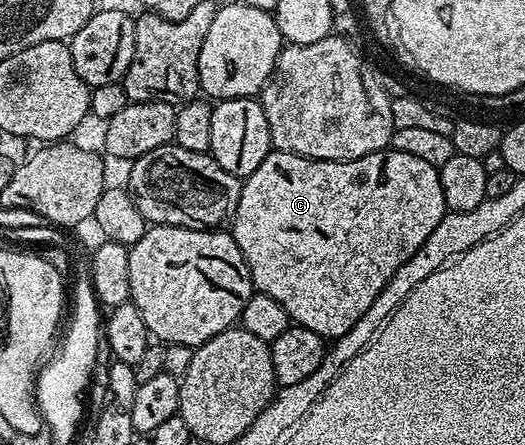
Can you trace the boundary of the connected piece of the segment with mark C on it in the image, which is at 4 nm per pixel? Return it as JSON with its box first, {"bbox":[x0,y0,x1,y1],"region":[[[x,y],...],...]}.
{"bbox":[229,148,448,340],"region":[[[388,148],[357,160],[330,162],[272,149],[257,164],[257,172],[242,179],[229,232],[249,264],[256,291],[273,296],[294,325],[304,326],[324,340],[334,340],[345,336],[365,316],[381,288],[425,244],[429,232],[448,212],[439,167],[425,164],[409,152]]]}

